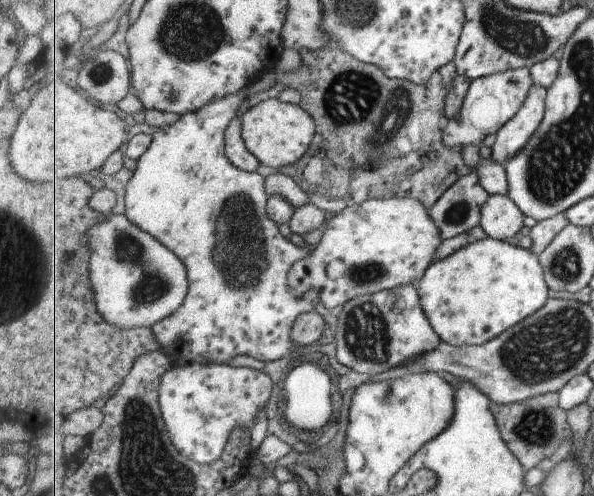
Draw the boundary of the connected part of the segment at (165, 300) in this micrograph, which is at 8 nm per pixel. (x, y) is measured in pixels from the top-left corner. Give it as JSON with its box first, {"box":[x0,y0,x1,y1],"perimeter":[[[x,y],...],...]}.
{"box":[87,214,190,330],"perimeter":[[[108,214],[105,220],[98,222],[87,231],[88,249],[90,255],[89,268],[91,269],[91,284],[97,308],[100,315],[117,328],[129,330],[149,327],[170,317],[182,307],[190,291],[187,267],[180,257],[168,246],[154,239],[152,235],[144,233],[140,226],[134,225],[127,214]]]}

